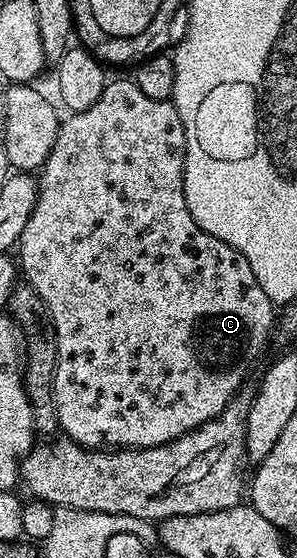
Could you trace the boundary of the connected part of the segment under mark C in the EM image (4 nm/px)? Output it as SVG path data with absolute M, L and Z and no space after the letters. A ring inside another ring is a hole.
M112 78L108 82L107 88L101 93L101 97L93 105L89 105L89 109L77 111L68 114L66 118L59 124L59 132L57 133L57 141L53 143L53 149L49 153L49 157L43 163L41 170L38 172L39 180L39 196L37 197L37 205L33 205L33 213L29 217L29 225L25 225L25 233L21 233L17 244L18 262L21 264L21 275L25 278L26 286L33 288L41 297L41 301L47 307L47 319L49 320L50 330L53 332L55 340L55 385L53 388L53 398L55 401L55 417L57 427L66 438L80 443L83 447L92 449L134 449L136 447L156 447L157 445L165 445L172 443L177 437L181 437L185 433L195 431L201 425L205 425L211 419L217 419L223 414L232 399L244 390L247 374L251 371L251 366L258 361L263 355L263 350L267 347L267 342L271 339L271 330L274 332L277 327L277 307L271 302L269 297L265 297L265 289L261 289L261 285L257 285L257 277L253 277L253 269L249 269L249 261L236 247L230 247L225 241L221 241L217 237L213 237L213 233L205 233L205 229L201 229L201 225L197 225L193 221L193 217L189 213L189 205L185 201L185 189L183 188L183 162L187 159L187 138L185 137L185 129L181 117L177 113L174 102L171 101L153 101L153 97L145 97L145 93L141 93L141 89L137 89L137 85L130 78L115 79Z

